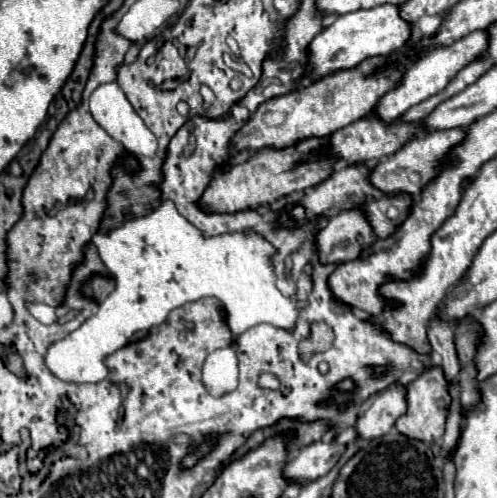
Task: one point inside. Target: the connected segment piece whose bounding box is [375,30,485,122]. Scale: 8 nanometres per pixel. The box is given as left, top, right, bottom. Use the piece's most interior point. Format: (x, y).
(430, 73)

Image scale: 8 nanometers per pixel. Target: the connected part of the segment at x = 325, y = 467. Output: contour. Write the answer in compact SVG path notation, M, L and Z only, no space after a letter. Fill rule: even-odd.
M335 440L331 442L313 442L309 446L301 446L285 464L283 474L297 482L309 482L319 476L325 476L341 458L345 446L339 446Z

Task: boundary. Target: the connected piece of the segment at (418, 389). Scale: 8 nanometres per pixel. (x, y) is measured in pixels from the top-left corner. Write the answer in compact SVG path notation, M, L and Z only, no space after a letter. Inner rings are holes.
M433 366L429 370L425 370L421 376L417 376L409 388L407 388L407 412L403 416L397 418L395 428L415 440L423 440L423 442L437 442L443 432L445 432L445 420L449 416L449 404L451 404L451 396L449 396L449 382L445 380L443 368L441 366Z

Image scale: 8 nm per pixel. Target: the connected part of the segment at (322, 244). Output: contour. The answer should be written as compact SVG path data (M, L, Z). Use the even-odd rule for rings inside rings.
M357 208L339 212L337 216L329 218L329 224L317 234L321 262L357 260L363 248L369 248L375 238L377 236L373 228L369 228L369 220L365 220Z

